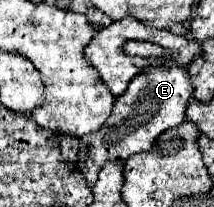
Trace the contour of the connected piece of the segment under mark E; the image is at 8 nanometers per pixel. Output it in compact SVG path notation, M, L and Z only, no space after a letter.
M171 64L171 66L151 66L145 72L137 74L127 90L115 98L113 112L99 128L99 132L91 132L81 136L79 144L79 160L77 166L87 178L87 184L93 186L97 182L97 174L107 160L125 162L129 156L137 152L151 150L155 138L167 128L179 126L185 120L187 102L193 96L193 84L187 66Z

